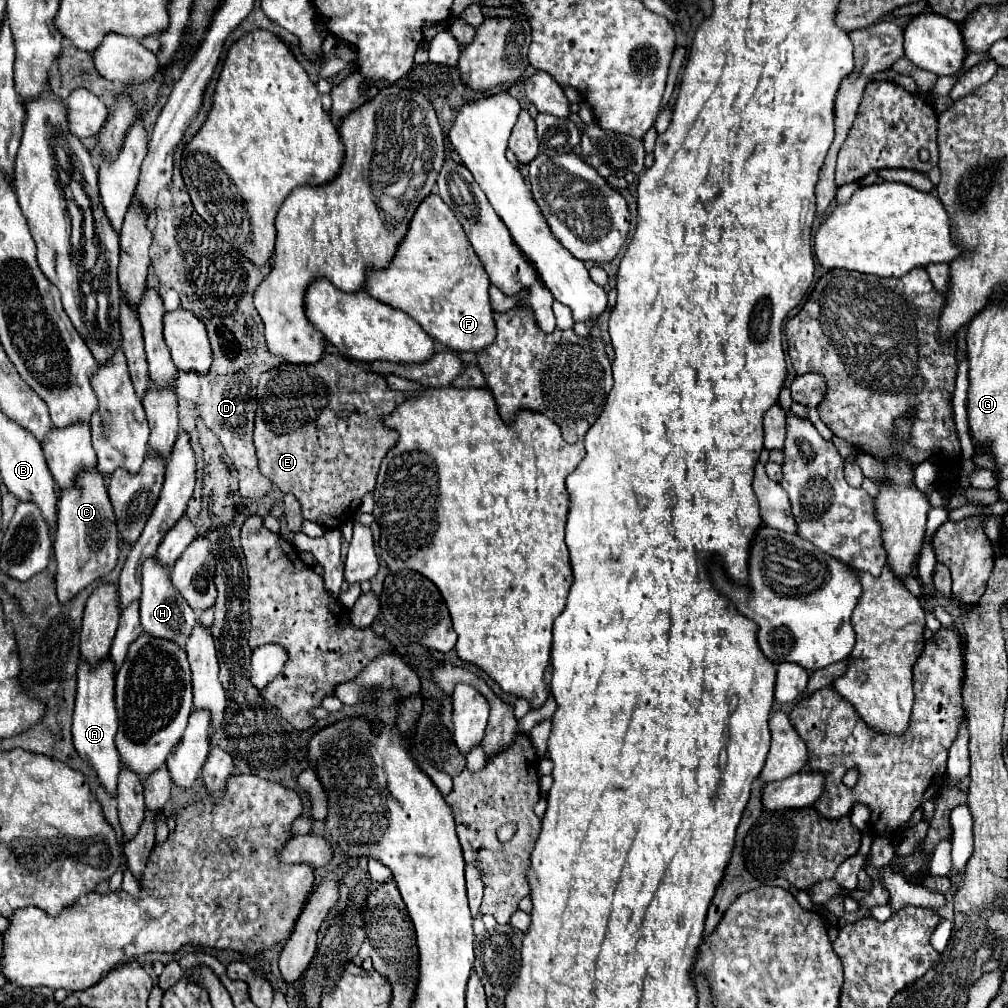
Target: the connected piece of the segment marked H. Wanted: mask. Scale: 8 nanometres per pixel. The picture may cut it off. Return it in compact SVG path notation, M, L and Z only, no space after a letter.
M149 558L143 564L143 574L141 574L141 584L143 584L143 594L141 594L141 626L147 636L153 638L163 638L171 640L173 644L179 644L179 648L185 650L187 646L187 636L191 636L191 628L195 628L195 612L189 608L189 604L179 596L179 592L173 588L169 574L161 568L157 558Z

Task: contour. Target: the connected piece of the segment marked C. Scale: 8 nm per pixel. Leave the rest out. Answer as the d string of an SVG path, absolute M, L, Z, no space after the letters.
M99 470L83 472L75 488L63 490L57 502L57 530L55 530L55 562L57 562L57 598L69 604L83 588L105 578L119 558L119 532L103 474Z

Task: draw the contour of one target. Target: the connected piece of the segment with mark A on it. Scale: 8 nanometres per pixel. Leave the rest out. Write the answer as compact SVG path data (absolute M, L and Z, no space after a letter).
M105 658L99 668L87 668L85 662L79 662L79 678L77 678L77 698L75 698L75 714L73 714L73 746L77 754L93 766L101 786L107 794L117 794L117 776L121 770L121 758L115 748L115 734L117 734L117 710L113 700L113 686L115 686L113 664Z

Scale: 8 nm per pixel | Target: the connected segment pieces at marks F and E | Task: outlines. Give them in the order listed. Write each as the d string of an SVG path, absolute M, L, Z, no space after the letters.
M431 192L431 196L427 196L427 200L423 200L423 204L419 204L419 208L415 210L415 216L411 218L411 224L407 228L407 236L403 236L403 240L399 242L399 248L393 260L387 264L387 268L367 268L365 276L367 294L371 294L383 304L407 312L433 340L455 352L477 352L487 348L495 340L495 322L491 316L487 290L487 272L483 270L475 250L471 248L467 234L463 232L463 228L459 228L459 220L455 220L455 214L451 212L451 208L447 208L447 204L441 200L437 192Z
M339 354L323 356L315 364L279 364L263 372L257 384L255 448L259 470L281 492L291 492L299 500L305 520L323 528L341 528L359 512L361 498L375 488L379 464L397 442L397 434L385 428L381 418L403 400L405 394L389 390L383 376L367 372Z

